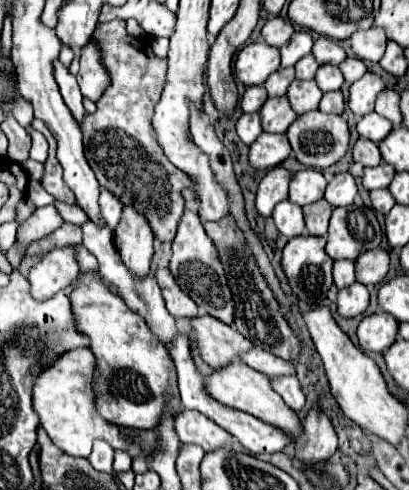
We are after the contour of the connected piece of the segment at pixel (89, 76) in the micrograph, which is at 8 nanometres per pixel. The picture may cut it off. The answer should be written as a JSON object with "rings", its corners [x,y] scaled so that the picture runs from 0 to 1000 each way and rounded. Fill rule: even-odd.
{"rings":[[[227,86],[198,102],[198,139],[193,139],[188,163],[203,188],[203,200],[218,200],[227,208],[237,208],[252,184],[267,176],[262,143],[252,139],[242,98]]]}

